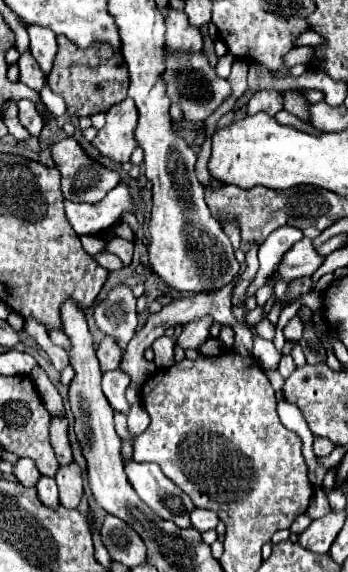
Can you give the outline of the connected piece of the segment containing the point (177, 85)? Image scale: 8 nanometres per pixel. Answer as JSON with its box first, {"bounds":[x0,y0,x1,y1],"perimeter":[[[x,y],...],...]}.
{"bounds":[164,52,230,124],"perimeter":[[[200,52],[200,56],[168,56],[166,58],[166,72],[164,82],[168,96],[174,104],[178,104],[184,112],[184,120],[194,124],[204,124],[204,120],[230,96],[230,82],[218,78],[216,70],[208,64],[206,56]]]}

